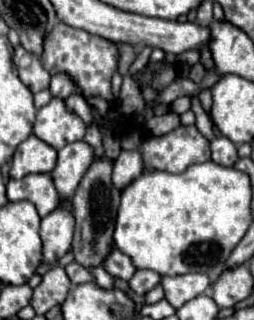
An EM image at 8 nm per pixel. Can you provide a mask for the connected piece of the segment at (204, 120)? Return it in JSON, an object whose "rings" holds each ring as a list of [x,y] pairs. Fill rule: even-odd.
{"rings":[[[194,95],[192,97],[192,111],[194,111],[194,115],[196,115],[196,127],[198,127],[198,131],[206,137],[206,139],[214,139],[214,133],[212,133],[212,123],[210,123],[210,119],[208,119],[208,115],[206,115],[206,111],[202,109],[202,105],[200,105],[200,99],[198,99],[198,95]]]}

